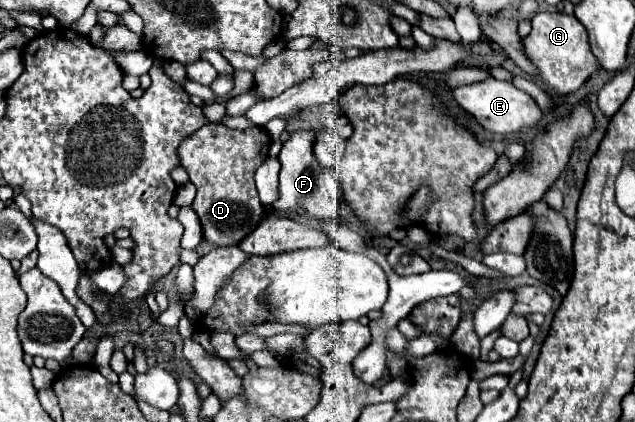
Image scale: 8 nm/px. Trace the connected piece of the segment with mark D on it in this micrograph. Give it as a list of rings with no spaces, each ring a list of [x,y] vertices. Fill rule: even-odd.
[[[210,122],[182,140],[178,146],[178,158],[198,190],[192,208],[202,222],[206,240],[218,246],[236,246],[252,228],[256,228],[258,220],[262,220],[264,206],[260,204],[254,186],[254,172],[266,160],[268,148],[270,138],[266,130],[258,126],[232,130],[224,124]]]

